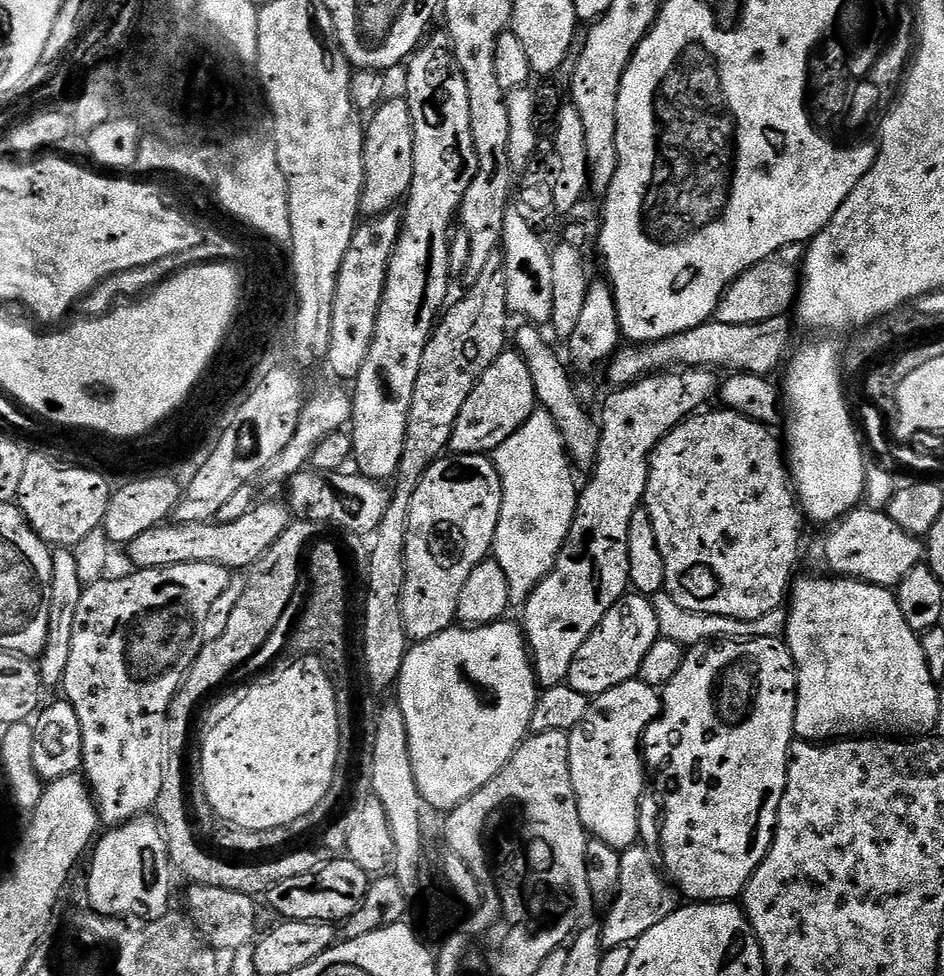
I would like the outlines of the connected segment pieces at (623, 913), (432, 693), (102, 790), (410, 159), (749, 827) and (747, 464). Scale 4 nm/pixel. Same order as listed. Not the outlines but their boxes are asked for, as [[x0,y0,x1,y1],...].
[[599,842,678,949],[394,619,538,814],[62,562,228,825],[360,99,414,218],[656,637,796,902],[643,406,802,620]]

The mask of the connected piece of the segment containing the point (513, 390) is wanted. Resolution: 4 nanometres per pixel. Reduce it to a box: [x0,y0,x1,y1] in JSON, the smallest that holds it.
[450,350,538,454]

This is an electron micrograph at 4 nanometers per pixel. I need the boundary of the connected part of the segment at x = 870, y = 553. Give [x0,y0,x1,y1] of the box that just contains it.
[812,506,926,590]

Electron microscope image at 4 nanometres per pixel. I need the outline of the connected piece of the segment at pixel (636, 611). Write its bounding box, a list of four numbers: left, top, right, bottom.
[566,594,661,698]

